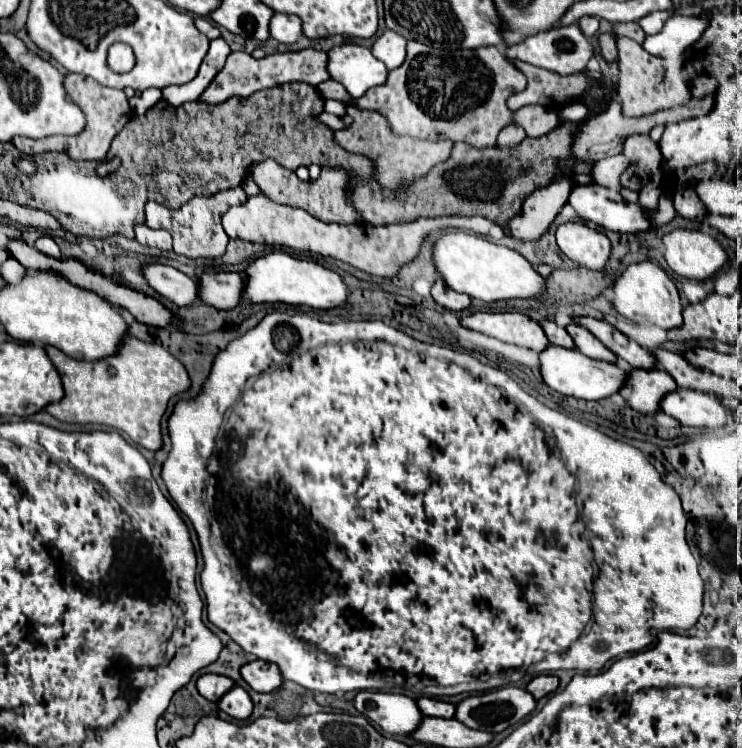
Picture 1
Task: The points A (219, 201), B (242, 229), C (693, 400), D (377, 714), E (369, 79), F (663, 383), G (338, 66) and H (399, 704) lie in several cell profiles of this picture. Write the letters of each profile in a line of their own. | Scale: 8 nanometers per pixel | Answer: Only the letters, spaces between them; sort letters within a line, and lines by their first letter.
A
B
C
D H
E G
F

